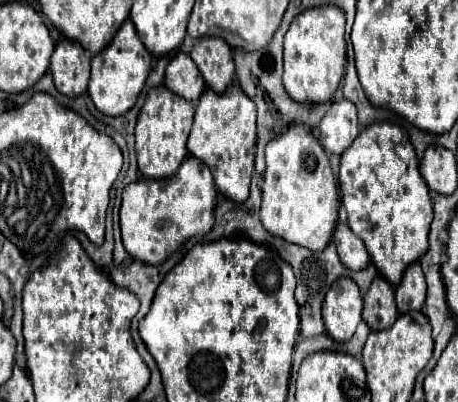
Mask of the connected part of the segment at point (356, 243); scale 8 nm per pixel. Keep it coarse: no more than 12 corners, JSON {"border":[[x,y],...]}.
{"border":[[339,223],[333,233],[339,259],[351,271],[369,265],[365,243]]}

